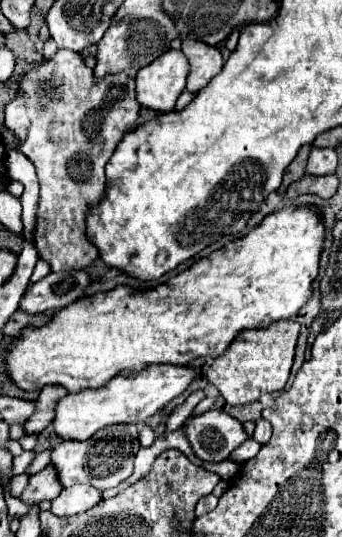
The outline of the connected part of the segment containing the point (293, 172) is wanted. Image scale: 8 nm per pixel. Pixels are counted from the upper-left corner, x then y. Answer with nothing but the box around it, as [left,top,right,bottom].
[278,145,310,195]

